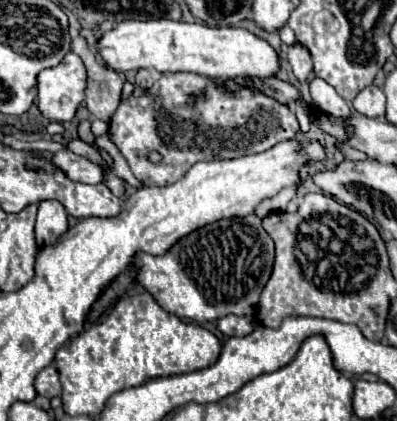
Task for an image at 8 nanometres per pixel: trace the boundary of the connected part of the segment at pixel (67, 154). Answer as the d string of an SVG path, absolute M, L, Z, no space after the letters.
M70 150L56 152L52 162L56 162L56 166L60 166L76 182L100 184L100 182L104 182L104 176L106 176L106 166L94 164L88 158L78 156L78 154L70 152Z

